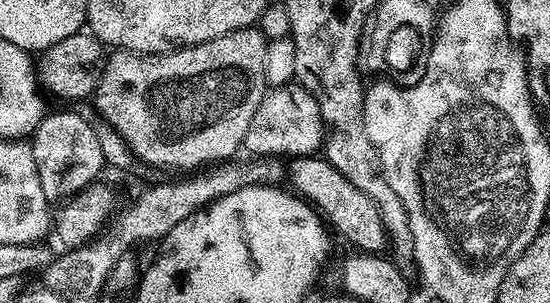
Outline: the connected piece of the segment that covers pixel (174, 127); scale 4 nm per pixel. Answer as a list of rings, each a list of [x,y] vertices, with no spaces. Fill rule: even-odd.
[[[257,26],[245,27],[244,29],[236,29],[232,33],[224,33],[224,37],[216,37],[212,41],[204,41],[197,43],[191,47],[179,47],[171,49],[165,53],[156,55],[139,55],[132,51],[115,50],[114,55],[105,60],[102,68],[102,74],[98,76],[98,87],[92,96],[92,104],[97,111],[101,120],[111,126],[118,134],[123,137],[124,141],[129,145],[135,156],[143,164],[149,165],[154,169],[160,167],[196,167],[192,169],[202,169],[208,165],[218,165],[223,161],[233,160],[237,151],[243,150],[242,142],[248,133],[248,125],[252,125],[252,113],[256,113],[256,109],[260,105],[260,101],[266,96],[268,84],[265,77],[265,53],[268,40]]]

